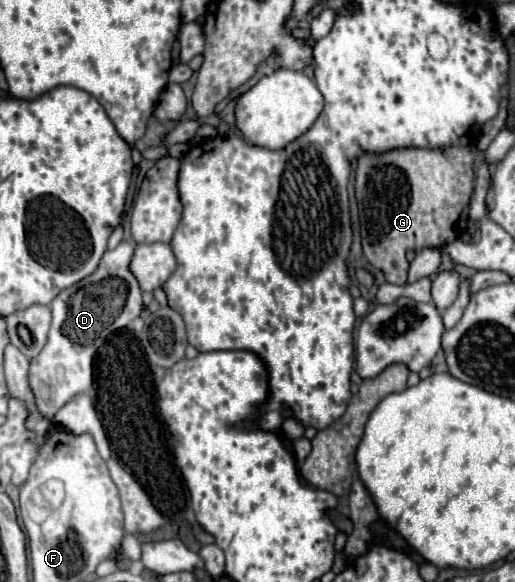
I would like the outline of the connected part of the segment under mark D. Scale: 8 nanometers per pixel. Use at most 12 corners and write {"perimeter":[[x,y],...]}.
{"perimeter":[[135,243],[51,303],[49,341],[29,367],[53,419],[91,389],[95,351],[143,309]]}

